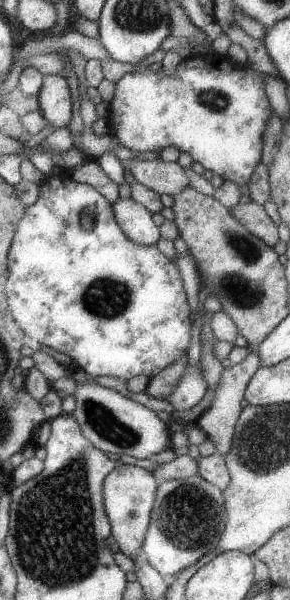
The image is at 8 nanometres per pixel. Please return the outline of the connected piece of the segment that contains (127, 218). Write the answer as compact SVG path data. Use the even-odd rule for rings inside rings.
M119 197L113 203L113 210L116 212L121 230L138 245L146 247L156 244L160 239L160 228L153 222L151 217L153 214L133 200L133 197L128 199Z

